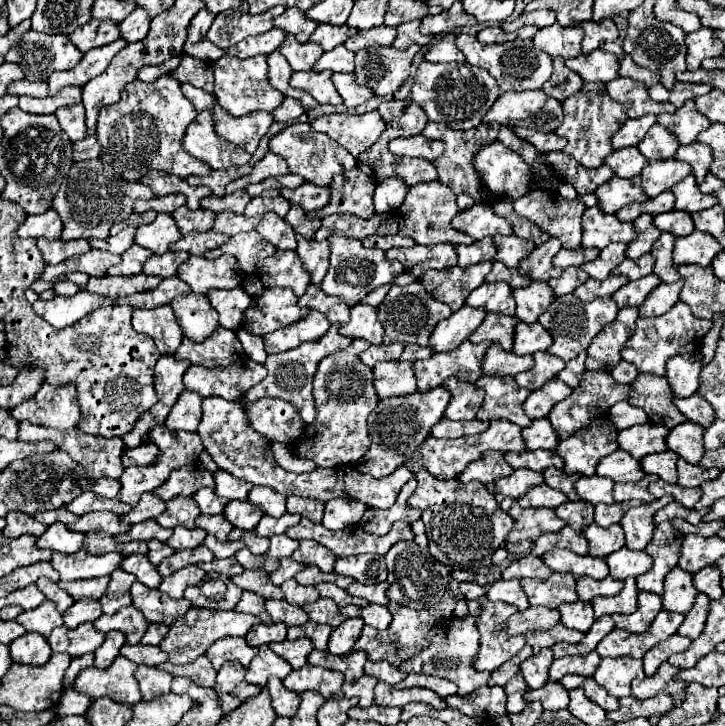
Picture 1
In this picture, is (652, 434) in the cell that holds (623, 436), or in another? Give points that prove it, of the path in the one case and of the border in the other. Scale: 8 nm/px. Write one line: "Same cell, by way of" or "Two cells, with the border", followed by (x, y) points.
Same cell, by way of (637, 444)

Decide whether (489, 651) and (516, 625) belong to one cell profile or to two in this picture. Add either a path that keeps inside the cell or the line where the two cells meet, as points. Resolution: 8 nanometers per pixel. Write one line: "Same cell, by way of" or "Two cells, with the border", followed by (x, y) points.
Two cells, with the border (519, 610), (515, 615), (512, 615), (506, 621), (505, 632), (511, 638), (513, 638), (513, 636), (525, 636)

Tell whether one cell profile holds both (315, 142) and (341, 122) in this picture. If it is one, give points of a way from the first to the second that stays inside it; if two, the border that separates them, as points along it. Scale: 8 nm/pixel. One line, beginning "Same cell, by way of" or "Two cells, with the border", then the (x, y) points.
Two cells, with the border (310, 123), (312, 129), (325, 133), (356, 158)

